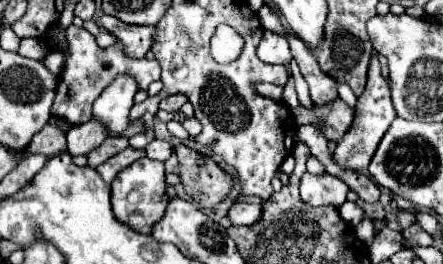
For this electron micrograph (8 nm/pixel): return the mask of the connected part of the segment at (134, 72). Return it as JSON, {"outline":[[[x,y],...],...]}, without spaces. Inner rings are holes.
{"outline":[[[77,26],[67,28],[67,38],[69,38],[69,56],[67,56],[63,72],[59,74],[57,98],[53,102],[51,114],[57,118],[65,118],[71,124],[83,124],[83,122],[91,120],[93,102],[115,80],[117,74],[131,74],[137,80],[141,90],[147,90],[151,82],[161,78],[161,66],[155,58],[153,60],[123,58],[123,50],[121,50],[119,42],[115,46],[103,50],[97,46],[95,36],[91,36],[85,28],[77,28]]]}

